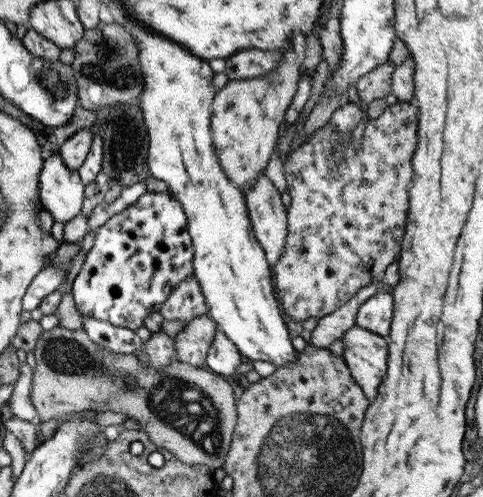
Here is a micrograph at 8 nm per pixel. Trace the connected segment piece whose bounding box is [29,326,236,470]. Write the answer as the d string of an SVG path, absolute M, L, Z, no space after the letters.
M60 326L42 331L32 352L35 367L29 400L41 421L81 410L119 412L135 420L155 446L167 449L179 462L203 464L211 470L223 466L236 423L232 385L224 377L206 367L194 367L179 361L167 363L160 371L146 369L135 354L109 353L102 346L92 343L82 330L72 331Z

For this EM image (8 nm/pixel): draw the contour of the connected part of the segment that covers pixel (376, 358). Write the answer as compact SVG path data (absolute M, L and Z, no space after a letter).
M353 325L341 338L344 349L341 358L350 375L369 399L375 398L377 387L384 379L387 343L384 337Z

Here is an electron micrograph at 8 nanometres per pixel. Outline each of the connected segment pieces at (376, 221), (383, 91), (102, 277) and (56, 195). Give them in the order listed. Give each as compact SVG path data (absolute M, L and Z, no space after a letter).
M398 101L385 110L374 119L364 122L363 134L358 142L358 148L351 145L349 141L344 146L344 155L342 159L334 159L332 152L336 150L336 144L340 136L332 129L328 122L324 122L319 128L316 128L310 137L299 144L293 150L290 150L283 162L283 174L286 180L286 192L290 196L289 206L286 208L286 233L285 242L282 246L281 256L277 259L272 269L272 286L277 290L277 298L281 312L294 321L303 321L306 318L321 318L329 315L345 304L362 286L383 280L384 270L393 263L398 262L400 257L400 242L405 232L406 214L408 209L409 195L408 189L412 184L413 170L411 170L411 159L417 144L417 108L413 102Z
M386 61L354 82L356 94L361 100L361 108L365 108L369 102L384 99L387 94L390 94L391 73L394 68L393 64Z
M145 191L135 202L96 228L93 245L85 252L80 270L71 282L71 298L81 317L137 330L149 313L158 312L171 289L193 274L193 245L186 224L182 206L169 192Z
M56 155L43 159L38 178L38 199L54 221L68 221L82 207L84 184L77 170L67 169Z

